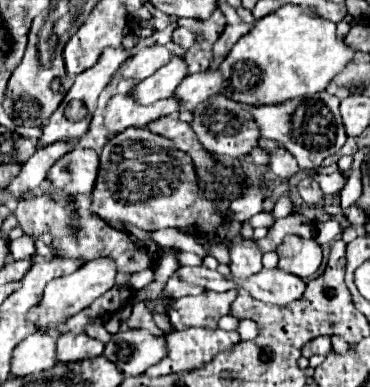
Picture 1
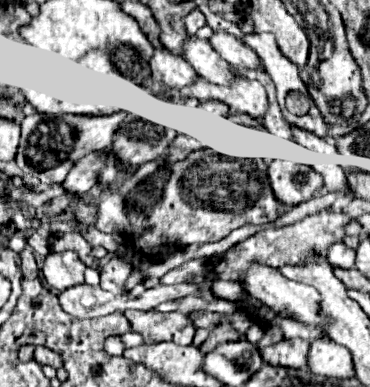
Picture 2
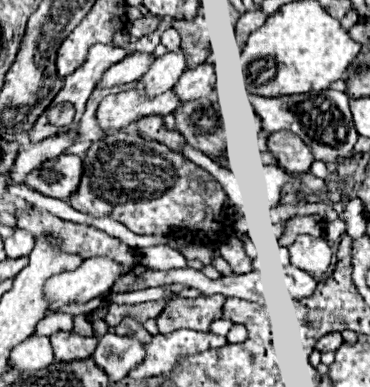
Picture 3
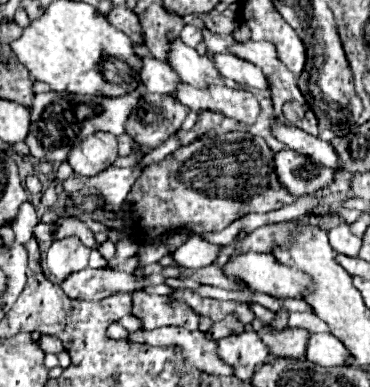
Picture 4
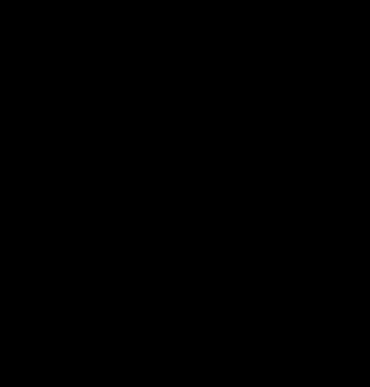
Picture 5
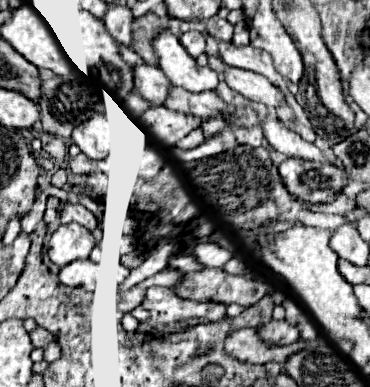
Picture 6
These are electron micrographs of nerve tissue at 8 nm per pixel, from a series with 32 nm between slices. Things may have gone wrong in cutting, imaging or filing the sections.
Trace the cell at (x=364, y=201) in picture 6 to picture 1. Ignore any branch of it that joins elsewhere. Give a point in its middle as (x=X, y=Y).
(x=0, y=176)

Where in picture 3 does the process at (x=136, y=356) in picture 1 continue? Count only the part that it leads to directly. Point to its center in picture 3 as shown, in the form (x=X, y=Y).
(x=115, y=355)

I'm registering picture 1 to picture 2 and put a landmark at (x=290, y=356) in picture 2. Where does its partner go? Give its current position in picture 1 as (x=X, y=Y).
(x=76, y=348)

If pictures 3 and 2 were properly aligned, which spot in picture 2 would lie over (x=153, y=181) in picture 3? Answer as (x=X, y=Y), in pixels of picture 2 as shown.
(x=199, y=191)

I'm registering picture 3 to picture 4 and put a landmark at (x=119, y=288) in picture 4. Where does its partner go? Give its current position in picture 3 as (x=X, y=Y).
(x=238, y=291)

